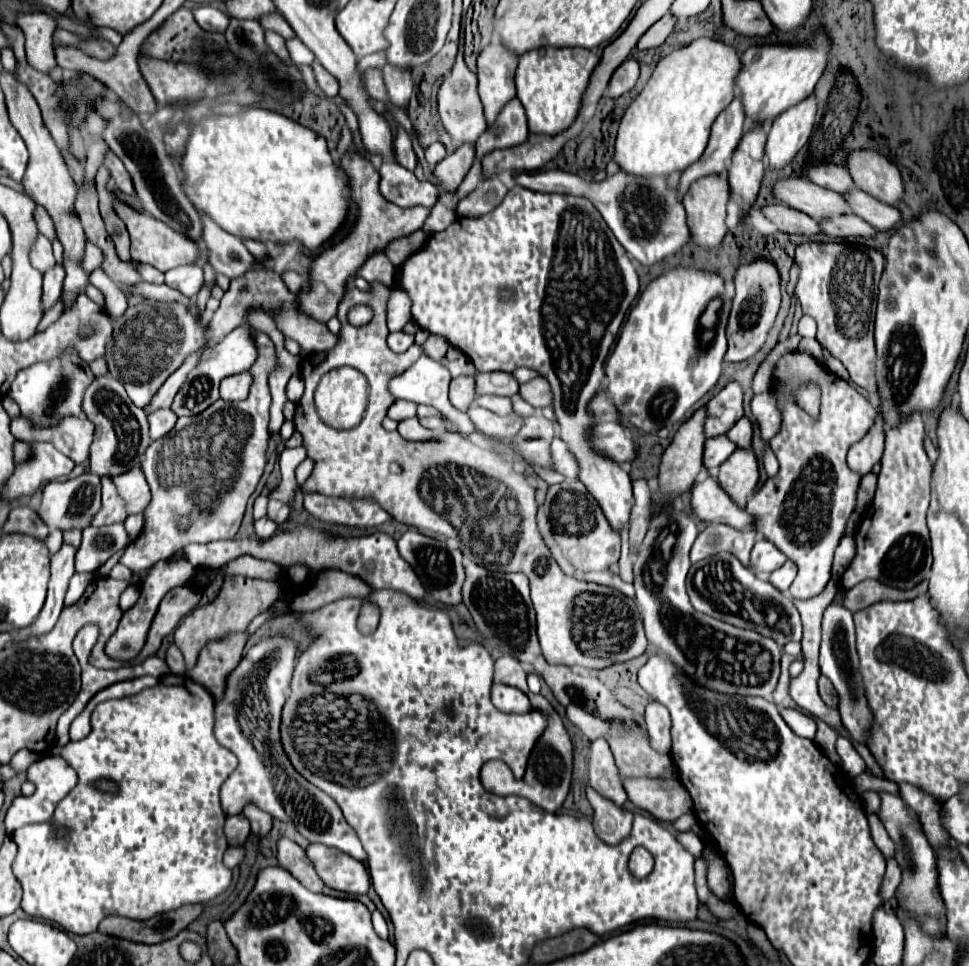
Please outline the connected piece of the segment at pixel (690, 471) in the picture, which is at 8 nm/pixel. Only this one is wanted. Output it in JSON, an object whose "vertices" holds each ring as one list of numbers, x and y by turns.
{"vertices":[[699,408,687,422,681,424,677,430,673,442,665,450,661,458,659,468,659,490,669,490,669,494,681,496,683,492,691,490,691,486,697,482,697,478,703,472,703,450,705,450,705,420,707,420,707,408]]}

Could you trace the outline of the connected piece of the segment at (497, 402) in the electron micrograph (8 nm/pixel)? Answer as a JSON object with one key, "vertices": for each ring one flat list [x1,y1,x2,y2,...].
{"vertices":[[477,396,475,404,483,406,483,408,489,408,495,414,509,414,513,410,511,400,503,398,503,396]]}

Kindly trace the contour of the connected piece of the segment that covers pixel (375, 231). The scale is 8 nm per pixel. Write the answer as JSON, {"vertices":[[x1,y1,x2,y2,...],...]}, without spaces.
{"vertices":[[359,154,345,156,343,162,341,162,341,168,347,174,347,182,349,182,349,190,351,190,351,200,357,204,357,220,355,220,353,228,349,230,349,234,343,240,339,240,337,244,329,246,327,250,323,250,315,258,313,268,311,268,309,286,299,296,301,310,305,310,305,314,309,314,313,318,319,318,319,322,327,322,329,318,335,316,337,302,345,294,347,280,355,274,355,270,373,252,383,250,395,238,409,236,411,232,419,230,425,224,425,220,429,218,429,214,431,214,431,208,427,208,427,206,399,208,399,206,387,202,381,196,381,192,379,192,379,174,377,174,377,170,363,156,359,156]]}

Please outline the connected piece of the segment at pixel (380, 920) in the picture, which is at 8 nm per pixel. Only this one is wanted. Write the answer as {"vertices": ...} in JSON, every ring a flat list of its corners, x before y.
{"vertices":[[379,910,373,912,373,928,375,928,375,932,377,932,381,938,387,938,387,936,389,936,389,932,387,932,387,922,385,922,385,918,383,918,383,914,381,914]]}

